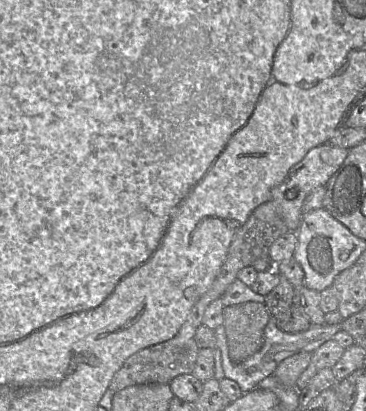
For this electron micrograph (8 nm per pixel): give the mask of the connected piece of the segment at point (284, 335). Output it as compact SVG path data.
M270 316L269 322L264 330L264 342L261 349L244 362L237 364L230 359L225 328L223 325L215 329L216 347L221 351L222 367L225 377L236 381L242 392L246 393L256 388L260 381L272 375L278 364L284 359L300 352L314 352L324 342L333 339L333 336L340 330L341 324L335 323L332 325L311 325L311 327L306 331L288 333L279 329L276 325L276 319Z

